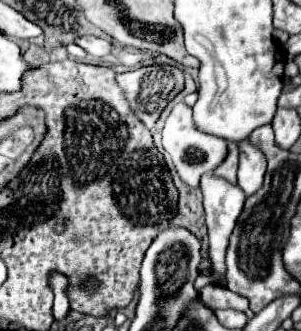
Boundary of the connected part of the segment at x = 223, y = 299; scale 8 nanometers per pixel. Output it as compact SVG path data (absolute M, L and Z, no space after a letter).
M208 284L199 291L200 300L210 308L210 310L218 310L218 308L236 308L246 312L248 310L248 300L218 286L218 284Z

